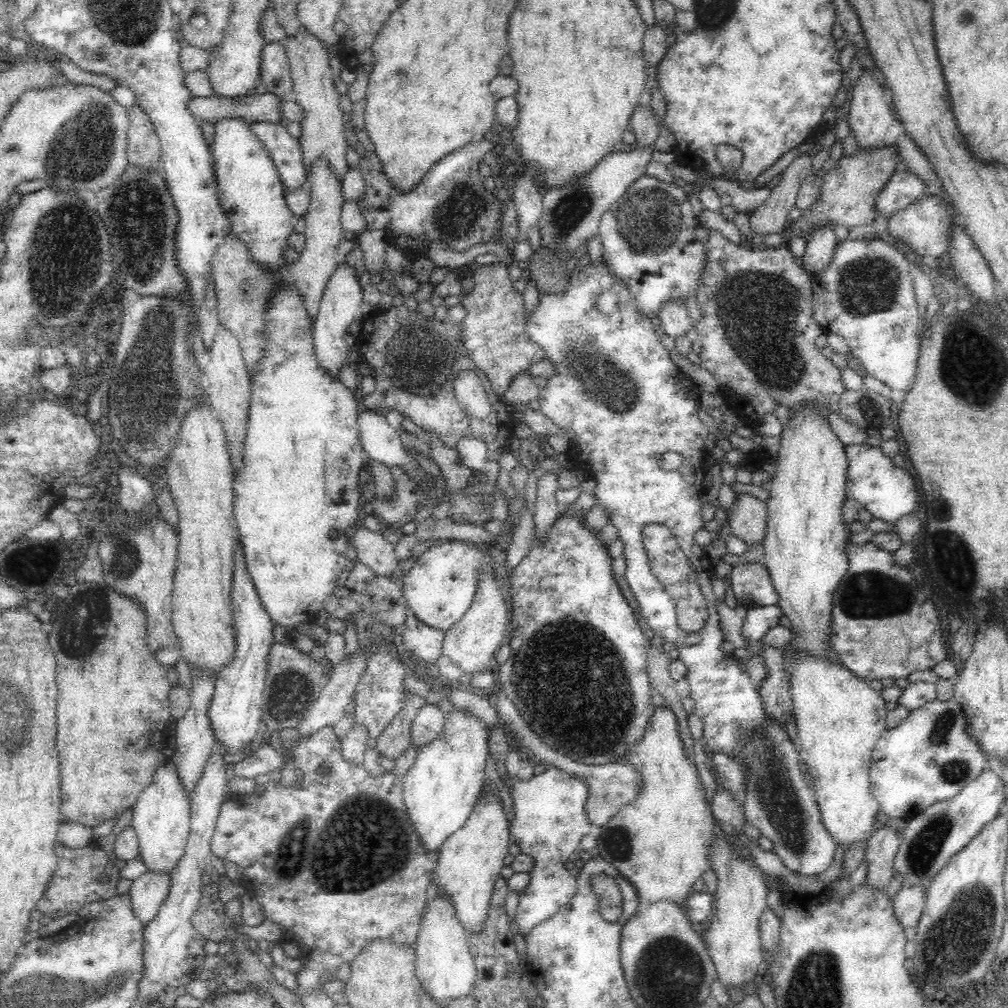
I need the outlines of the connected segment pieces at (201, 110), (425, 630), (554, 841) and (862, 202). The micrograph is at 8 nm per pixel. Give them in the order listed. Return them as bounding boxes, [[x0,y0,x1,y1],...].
[[186,93,281,125],[402,610,445,664],[508,766,594,940],[784,146,898,239]]

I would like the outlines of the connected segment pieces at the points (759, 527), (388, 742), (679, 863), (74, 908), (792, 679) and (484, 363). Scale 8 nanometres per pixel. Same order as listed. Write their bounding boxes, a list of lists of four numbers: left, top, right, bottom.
[[727,495,767,546],[372,692,429,760],[596,706,716,909],[37,841,121,919],[785,651,889,852],[456,265,546,399]]

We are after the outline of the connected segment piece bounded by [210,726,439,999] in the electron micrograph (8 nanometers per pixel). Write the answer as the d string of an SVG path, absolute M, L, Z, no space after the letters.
M331 726L321 728L317 733L311 734L304 740L294 741L291 746L290 758L295 762L296 772L304 776L302 783L297 787L287 788L279 783L269 781L265 784L256 785L254 794L238 794L236 800L228 799L221 804L221 809L216 821L215 831L212 835L210 844L212 856L222 858L237 864L244 870L242 877L249 882L251 896L260 903L265 920L272 920L282 926L281 943L298 943L300 954L298 958L303 961L303 968L294 973L297 984L290 990L295 996L303 999L304 996L314 994L319 988L323 988L332 979L332 976L341 968L342 965L351 964L358 958L360 952L372 944L374 940L386 940L398 946L415 946L420 938L421 920L425 914L427 898L430 894L432 878L434 878L434 866L438 860L438 851L426 851L418 835L410 823L406 814L402 794L403 778L387 772L379 778L372 778L368 775L364 766L354 765L342 759L341 740L337 738Z

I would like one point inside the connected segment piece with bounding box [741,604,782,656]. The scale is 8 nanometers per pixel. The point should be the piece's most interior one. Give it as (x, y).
(757, 621)

